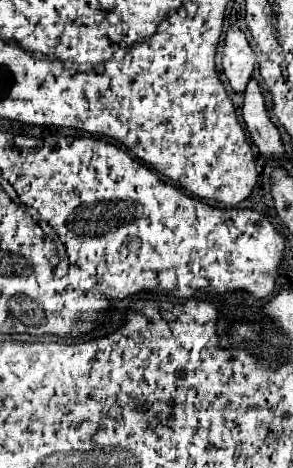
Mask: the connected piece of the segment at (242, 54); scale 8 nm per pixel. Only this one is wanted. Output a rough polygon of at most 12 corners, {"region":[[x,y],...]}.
{"region":[[231,27],[223,47],[223,71],[243,93],[255,69],[247,37]]}

